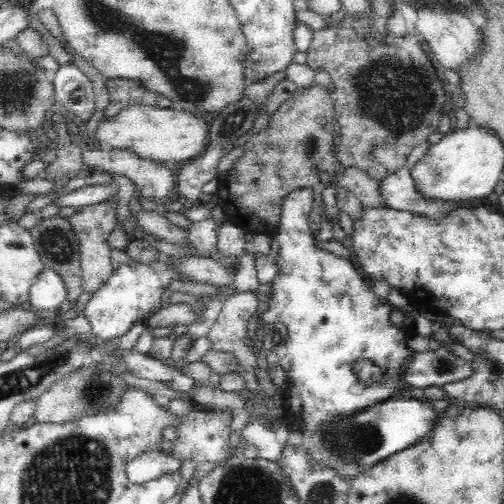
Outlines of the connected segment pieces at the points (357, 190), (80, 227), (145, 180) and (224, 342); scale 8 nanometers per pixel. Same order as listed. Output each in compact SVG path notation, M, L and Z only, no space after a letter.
M350 167L346 172L346 176L340 180L340 185L352 192L362 202L364 208L390 209L380 193L381 186L354 167Z
M110 201L98 205L84 207L70 217L72 227L74 227L75 237L77 238L81 254L81 288L82 293L88 292L90 295L96 294L110 279L113 265L110 262L110 248L108 247L107 237L115 228L116 204Z
M83 144L82 152L83 163L90 169L101 170L109 174L116 173L128 177L128 179L141 190L140 196L143 201L146 201L148 198L153 199L156 197L159 198L156 199L156 201L165 203L168 201L168 198L172 196L174 182L176 181L173 174L176 173L170 168L169 163L138 157L132 149L128 148L113 149L103 147L102 150L98 150L89 144Z
M237 291L224 301L214 324L204 334L213 351L228 351L241 360L245 368L240 373L245 377L247 388L252 391L259 387L254 383L257 378L253 371L257 366L254 355L250 355L244 345L244 322L257 311L257 303L250 293Z

